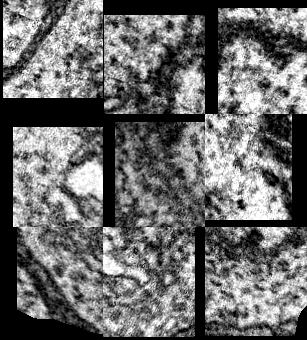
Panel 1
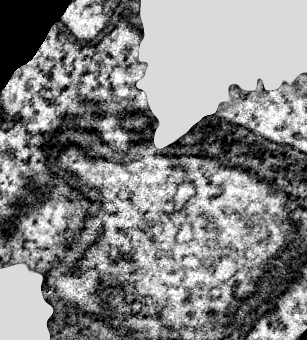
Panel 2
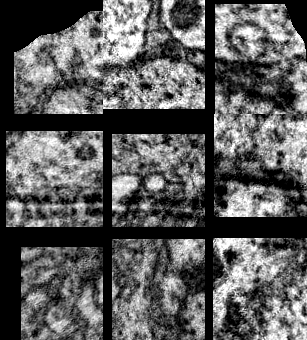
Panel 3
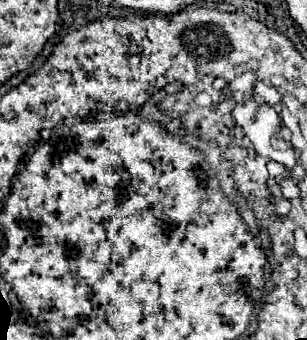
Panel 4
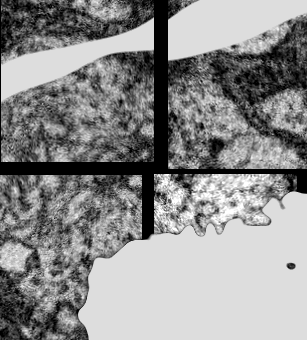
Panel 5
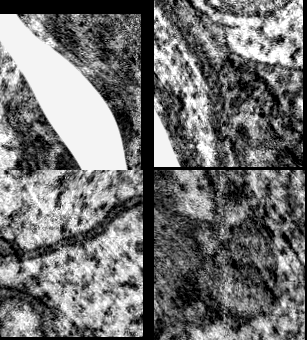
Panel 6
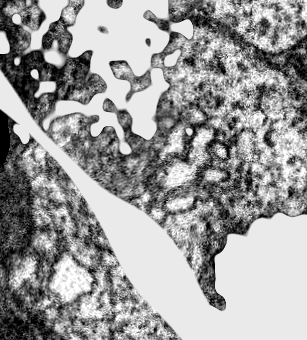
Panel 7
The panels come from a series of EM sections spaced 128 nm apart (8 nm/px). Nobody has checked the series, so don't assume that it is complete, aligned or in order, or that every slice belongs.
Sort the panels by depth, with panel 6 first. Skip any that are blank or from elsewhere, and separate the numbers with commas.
6, 2, 5, 7, 3, 1, 4

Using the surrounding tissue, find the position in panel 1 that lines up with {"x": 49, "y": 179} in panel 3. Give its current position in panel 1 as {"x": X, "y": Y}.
{"x": 59, "y": 176}

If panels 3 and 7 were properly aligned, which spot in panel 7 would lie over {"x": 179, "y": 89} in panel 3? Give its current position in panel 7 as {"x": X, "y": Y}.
{"x": 282, "y": 93}

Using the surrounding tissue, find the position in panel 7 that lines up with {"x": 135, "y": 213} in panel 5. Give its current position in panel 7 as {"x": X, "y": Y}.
{"x": 225, "y": 205}

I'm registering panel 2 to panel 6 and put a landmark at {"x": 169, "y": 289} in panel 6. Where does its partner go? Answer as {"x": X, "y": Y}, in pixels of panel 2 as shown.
{"x": 110, "y": 307}

